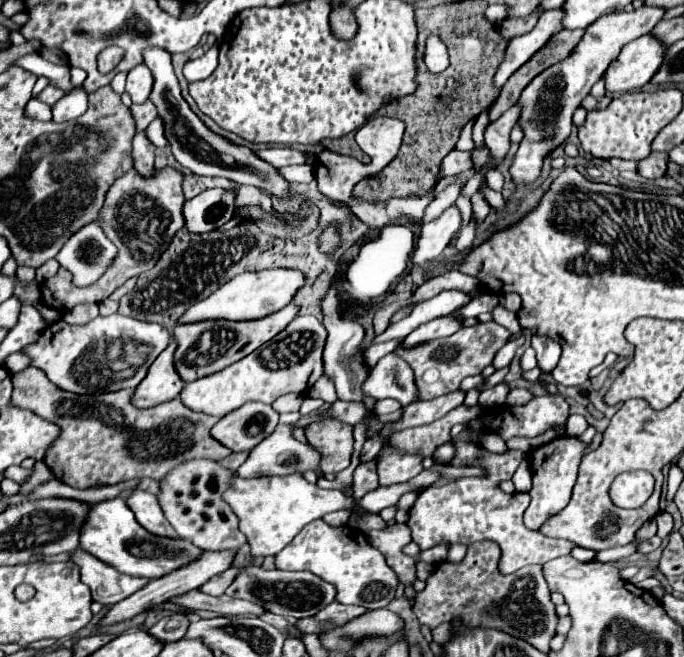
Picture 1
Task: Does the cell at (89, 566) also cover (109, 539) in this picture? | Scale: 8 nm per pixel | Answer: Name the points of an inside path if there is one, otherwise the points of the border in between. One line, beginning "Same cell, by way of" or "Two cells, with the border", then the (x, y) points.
Two cells, with the border (79, 548), (97, 557), (100, 561), (112, 565), (120, 573), (145, 577), (149, 580)

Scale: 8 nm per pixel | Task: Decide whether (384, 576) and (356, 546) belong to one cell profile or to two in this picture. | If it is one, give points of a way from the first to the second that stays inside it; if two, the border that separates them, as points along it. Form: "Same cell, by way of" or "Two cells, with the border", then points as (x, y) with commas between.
Same cell, by way of (377, 557)

